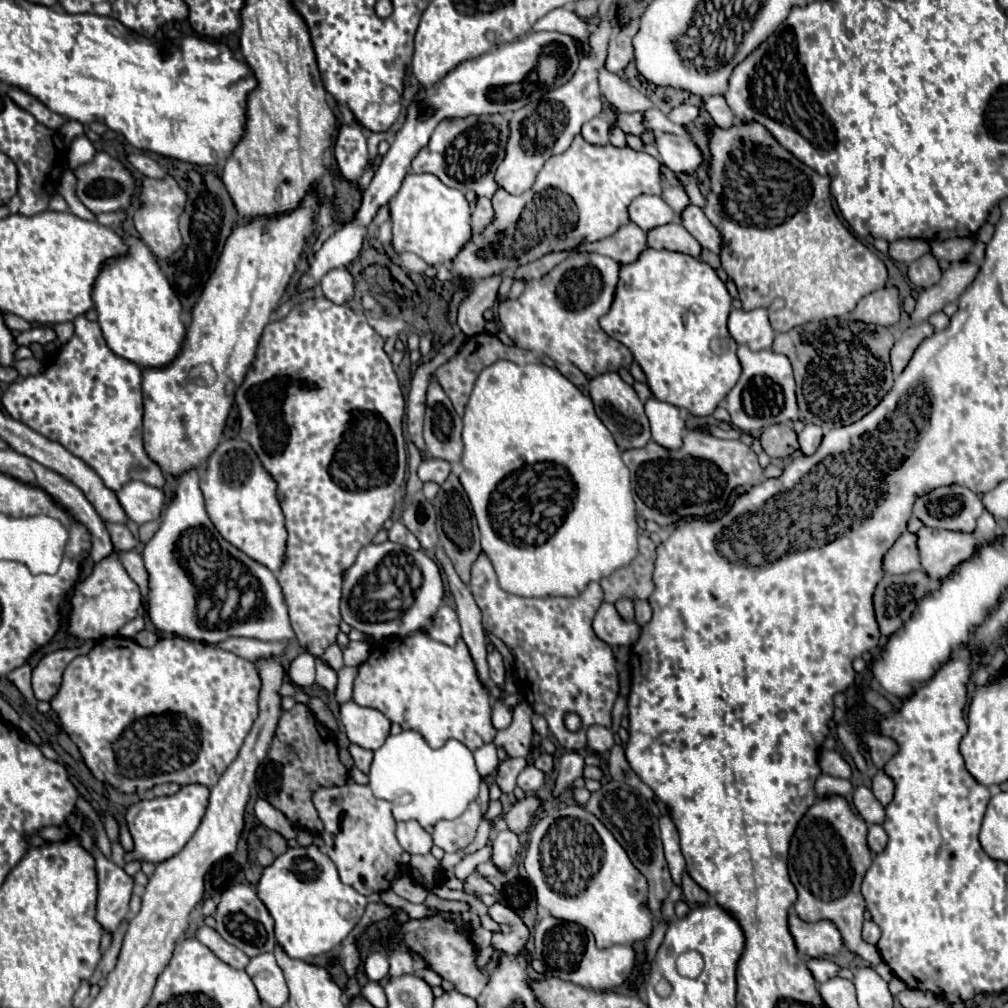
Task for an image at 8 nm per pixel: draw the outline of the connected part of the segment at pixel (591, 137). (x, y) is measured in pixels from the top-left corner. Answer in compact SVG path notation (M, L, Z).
M593 118L583 126L583 136L591 144L607 144L609 142L609 122L603 118Z

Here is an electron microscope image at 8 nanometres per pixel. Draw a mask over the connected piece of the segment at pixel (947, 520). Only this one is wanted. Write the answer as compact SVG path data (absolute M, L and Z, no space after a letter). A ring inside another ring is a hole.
M951 484L917 498L913 512L929 528L973 532L975 522L983 512L983 504L969 488Z

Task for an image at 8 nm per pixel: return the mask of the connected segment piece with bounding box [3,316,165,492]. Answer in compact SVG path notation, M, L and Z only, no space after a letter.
M85 316L75 318L75 334L61 348L59 356L37 376L27 376L21 382L15 380L3 396L5 410L15 418L33 428L35 432L63 444L69 452L81 458L91 466L107 488L121 490L129 480L141 480L149 486L161 488L165 484L165 474L159 464L155 464L145 448L141 438L141 418L143 418L143 398L141 398L141 368L117 356L105 342L97 322L89 322Z

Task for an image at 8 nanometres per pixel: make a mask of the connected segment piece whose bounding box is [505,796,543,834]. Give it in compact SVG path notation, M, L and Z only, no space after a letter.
M527 796L525 800L517 802L507 814L505 814L505 820L507 820L507 826L513 828L513 832L521 834L523 830L529 828L531 824L531 818L535 814L535 810L543 806L543 800L537 798L537 796Z

